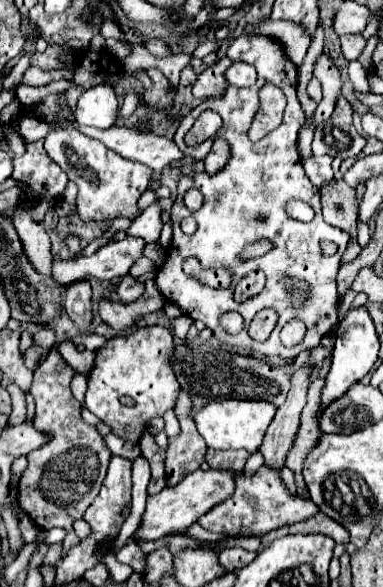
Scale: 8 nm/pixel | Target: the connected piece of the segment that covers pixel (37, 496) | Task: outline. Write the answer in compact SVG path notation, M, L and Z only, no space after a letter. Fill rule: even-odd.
M56 349L34 371L30 395L36 401L34 425L44 433L52 433L52 441L28 455L28 467L18 483L18 503L40 529L62 527L68 535L64 539L64 553L80 541L72 529L76 519L82 519L88 505L94 501L106 477L112 453L94 425L82 421L82 405L70 391L74 369L60 357Z

